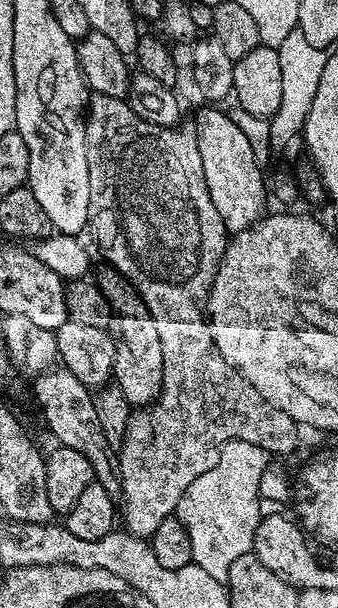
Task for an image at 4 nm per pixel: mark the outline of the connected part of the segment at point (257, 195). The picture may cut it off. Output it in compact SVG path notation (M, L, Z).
M204 106L196 116L194 131L198 142L198 154L202 154L202 170L206 174L206 186L210 190L210 202L222 218L229 233L244 232L261 219L265 211L265 173L255 160L250 141L238 128L237 122L220 106Z

